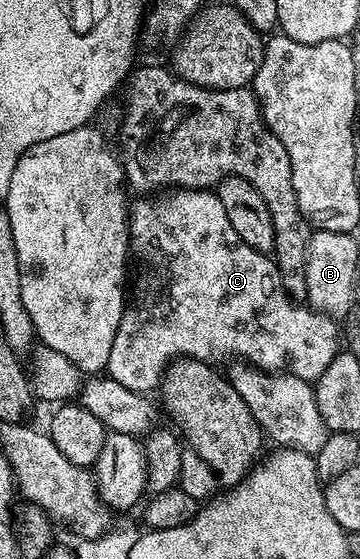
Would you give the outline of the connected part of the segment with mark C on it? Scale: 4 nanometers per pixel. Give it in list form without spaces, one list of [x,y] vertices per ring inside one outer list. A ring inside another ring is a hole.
[[[179,187],[166,190],[157,200],[141,199],[132,204],[129,209],[129,238],[131,240],[131,255],[135,260],[135,271],[137,267],[137,284],[132,284],[131,298],[128,300],[123,317],[119,321],[119,329],[115,333],[115,341],[111,341],[111,357],[107,368],[108,378],[119,381],[119,385],[127,385],[127,389],[149,393],[160,384],[161,377],[165,373],[167,364],[179,358],[204,359],[206,361],[218,361],[225,359],[228,355],[237,355],[242,360],[248,361],[252,366],[261,368],[262,371],[280,372],[282,368],[288,374],[316,381],[323,369],[331,365],[331,361],[339,350],[339,327],[328,315],[322,315],[320,311],[314,311],[305,303],[294,303],[285,291],[281,280],[281,274],[276,262],[268,254],[251,249],[235,228],[231,226],[231,220],[227,212],[223,210],[223,201],[219,201],[216,193],[209,189],[198,189],[196,187]]]

